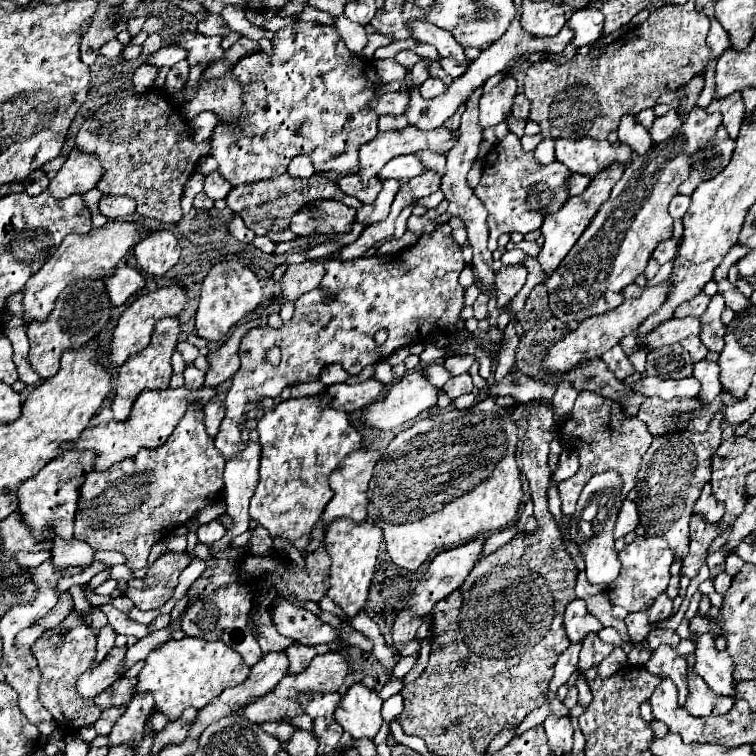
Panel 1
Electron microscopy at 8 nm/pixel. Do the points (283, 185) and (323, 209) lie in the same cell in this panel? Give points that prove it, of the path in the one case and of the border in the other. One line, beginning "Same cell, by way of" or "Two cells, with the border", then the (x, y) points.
Two cells, with the border (297, 237), (290, 230), (290, 222), (294, 214), (300, 208), (307, 205), (307, 203), (332, 199), (343, 202), (346, 206), (356, 210)

